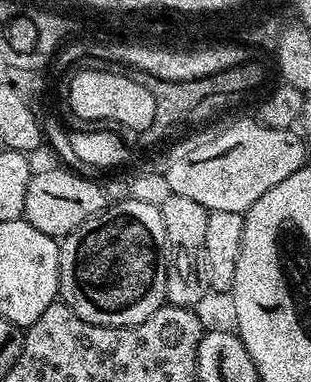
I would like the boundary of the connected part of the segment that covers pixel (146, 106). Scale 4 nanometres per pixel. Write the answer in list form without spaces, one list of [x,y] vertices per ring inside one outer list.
[[[82,70],[72,80],[67,80],[67,104],[71,107],[71,112],[76,116],[76,121],[82,122],[85,119],[109,118],[110,121],[121,122],[124,126],[129,126],[129,130],[143,132],[145,126],[153,126],[153,118],[157,114],[158,100],[155,100],[149,90],[136,82],[135,76],[131,74],[111,74],[103,70]]]

